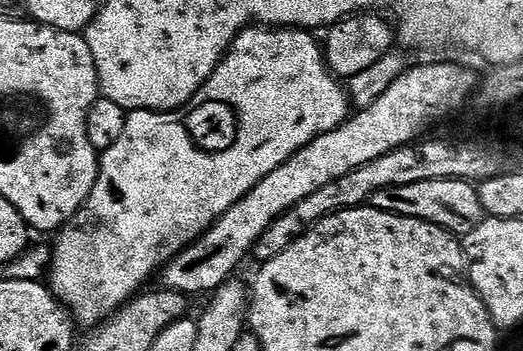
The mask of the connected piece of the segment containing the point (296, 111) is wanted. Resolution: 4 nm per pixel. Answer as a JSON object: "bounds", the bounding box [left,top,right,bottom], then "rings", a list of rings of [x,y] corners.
{"bounds":[46,24,350,328],"rings":[[[253,24],[245,26],[232,46],[224,55],[224,59],[216,65],[214,72],[198,88],[198,92],[180,110],[166,110],[157,112],[155,110],[133,110],[126,120],[126,132],[122,132],[122,140],[114,144],[114,148],[103,151],[100,158],[100,171],[96,177],[94,188],[90,196],[84,201],[84,206],[67,224],[55,235],[56,246],[51,247],[52,265],[46,275],[47,285],[50,287],[52,295],[60,301],[69,314],[77,323],[80,322],[87,328],[95,328],[102,322],[108,321],[120,307],[125,306],[131,298],[135,298],[149,285],[148,278],[152,278],[161,273],[164,267],[172,258],[176,258],[182,251],[193,242],[195,238],[200,238],[216,223],[217,220],[250,188],[254,188],[274,168],[278,168],[290,156],[294,156],[303,146],[308,146],[315,138],[322,136],[331,130],[337,130],[343,122],[347,122],[350,117],[350,99],[348,91],[342,85],[341,79],[337,78],[328,69],[328,60],[325,51],[316,43],[317,35],[307,30],[299,28],[273,28]]]}

